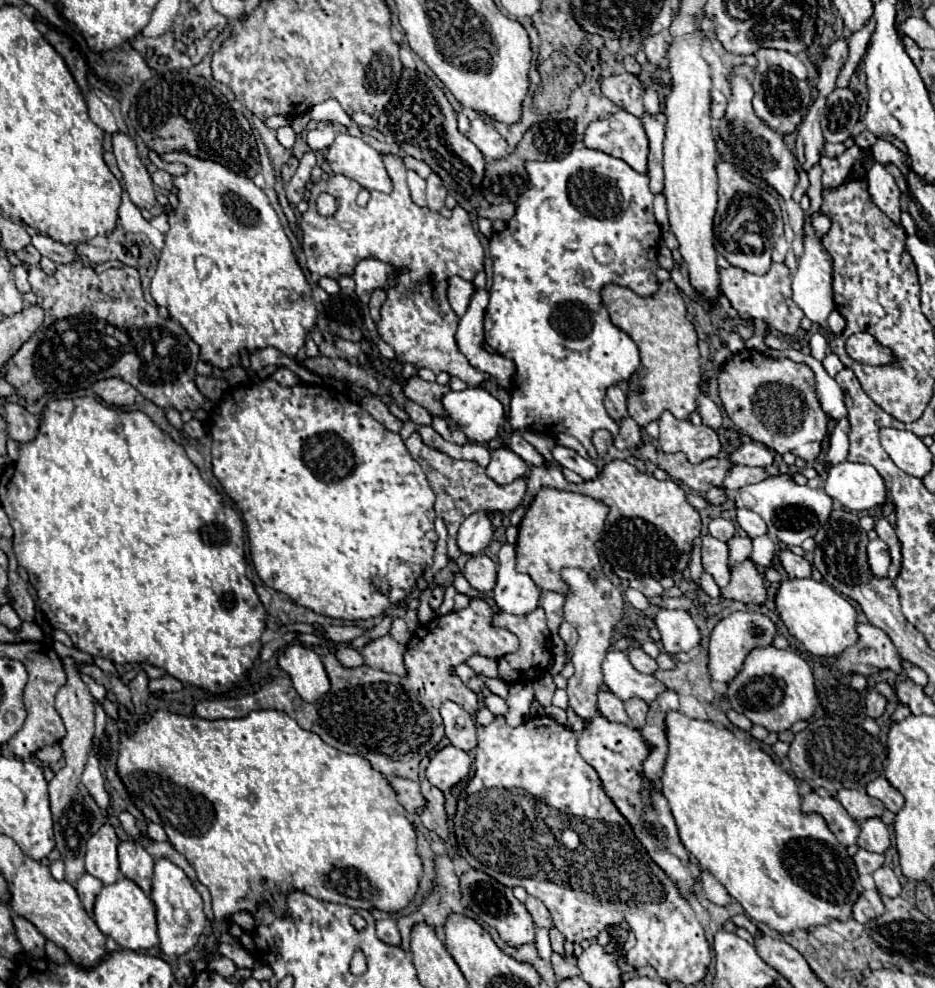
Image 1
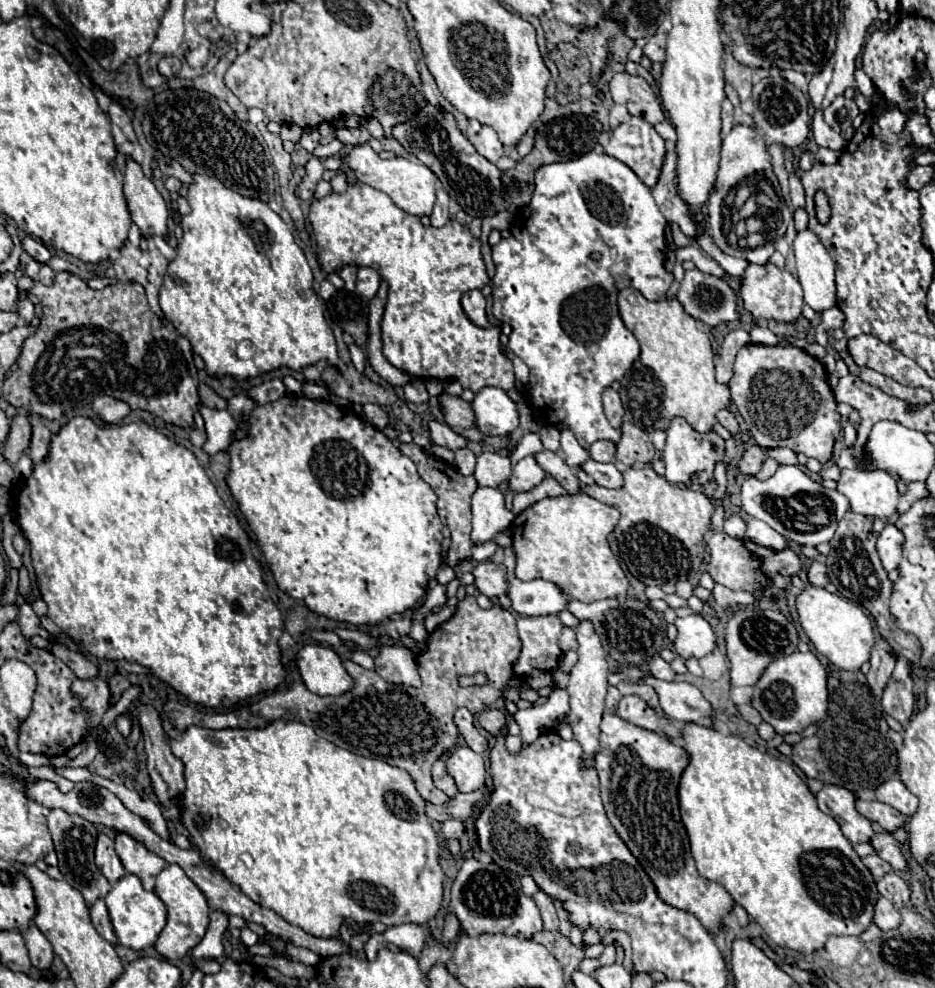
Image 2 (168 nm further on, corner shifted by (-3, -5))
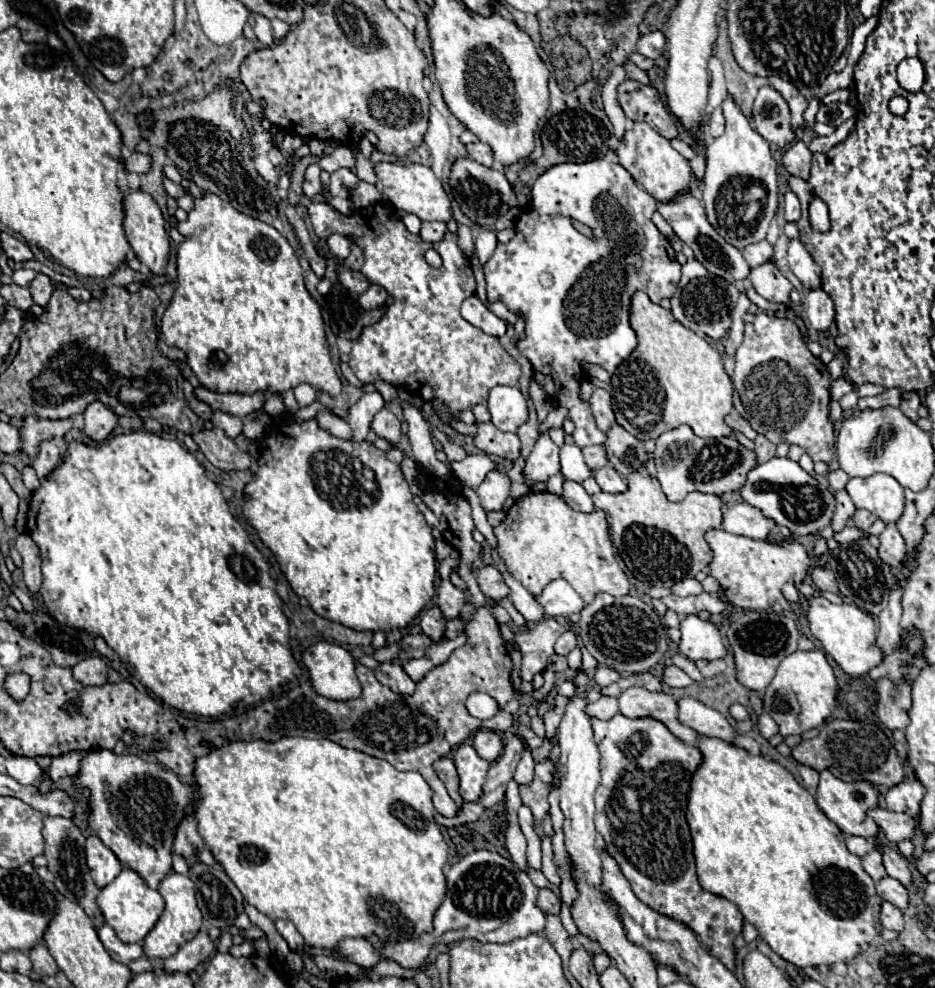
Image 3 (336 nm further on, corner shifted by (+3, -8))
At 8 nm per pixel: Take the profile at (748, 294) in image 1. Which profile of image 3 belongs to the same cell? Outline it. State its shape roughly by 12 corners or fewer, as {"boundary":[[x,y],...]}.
{"boundary":[[772,262],[748,280],[772,304],[788,304],[794,288]]}

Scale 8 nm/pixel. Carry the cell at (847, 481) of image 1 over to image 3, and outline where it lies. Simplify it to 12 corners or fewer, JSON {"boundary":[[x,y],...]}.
{"boundary":[[886,474],[850,478],[856,508],[896,522],[904,488]]}

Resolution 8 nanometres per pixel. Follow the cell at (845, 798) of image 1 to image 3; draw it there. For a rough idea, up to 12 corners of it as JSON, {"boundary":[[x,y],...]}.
{"boundary":[[886,808],[868,816],[890,842],[912,838],[916,820]]}

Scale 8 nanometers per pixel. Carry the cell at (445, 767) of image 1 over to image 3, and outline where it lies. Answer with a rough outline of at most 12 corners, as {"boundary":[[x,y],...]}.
{"boundary":[[470,744],[454,752],[460,796],[478,800],[490,764]]}

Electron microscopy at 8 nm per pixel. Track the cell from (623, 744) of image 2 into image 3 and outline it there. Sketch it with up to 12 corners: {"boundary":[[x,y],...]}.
{"boundary":[[650,718],[592,720],[596,830],[634,894],[728,970],[736,904],[696,878],[702,754]]}

